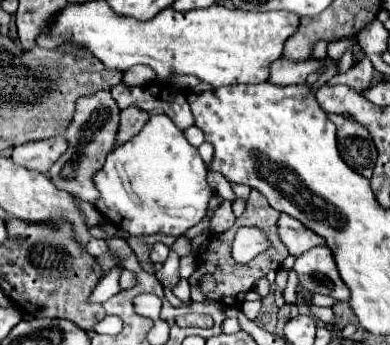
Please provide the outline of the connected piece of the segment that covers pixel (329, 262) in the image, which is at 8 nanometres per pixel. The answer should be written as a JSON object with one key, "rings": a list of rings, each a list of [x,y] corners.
{"rings":[[[318,246],[318,248],[308,250],[302,256],[298,256],[294,270],[298,274],[300,284],[306,290],[326,294],[336,300],[350,298],[350,290],[348,290],[348,286],[344,286],[344,282],[338,274],[332,250],[328,250],[328,246]]]}

